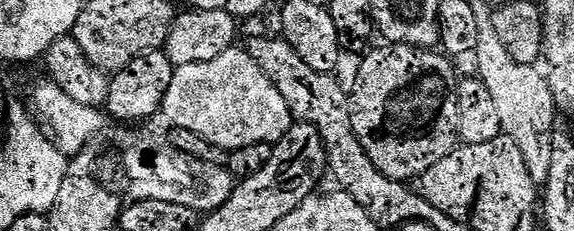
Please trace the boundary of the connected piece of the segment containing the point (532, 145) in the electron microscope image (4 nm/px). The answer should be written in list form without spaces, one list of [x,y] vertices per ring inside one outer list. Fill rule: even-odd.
[[[493,31],[483,36],[476,52],[477,76],[486,84],[486,90],[500,107],[503,130],[517,143],[536,181],[545,183],[552,167],[552,155],[556,146],[554,139],[554,113],[556,106],[547,74],[534,65],[518,63],[509,49]]]

